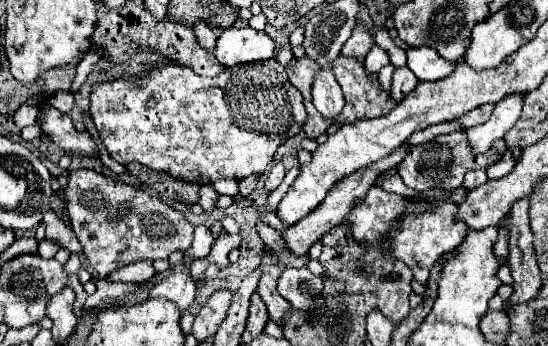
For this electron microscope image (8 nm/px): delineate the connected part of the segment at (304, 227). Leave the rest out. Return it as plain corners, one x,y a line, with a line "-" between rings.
404,143
400,149
396,149
396,151
390,153
388,157
384,157
384,161
376,161
376,165
368,165
368,167
364,167
364,169
352,173
350,177
344,177
344,181
336,183
336,187
328,193
328,197
324,199
324,203
322,203
320,207
316,207
310,215
306,215
306,217
304,217
302,221
298,221
296,225
286,227
286,229
282,231
282,237
284,237
286,245
290,247
290,251
292,251
294,255
308,255
308,249
312,247
312,243
316,243
318,239
322,239
322,237
324,237
330,229
334,229
336,225
344,223
344,217
348,217
348,213
352,211
352,205
356,205
356,201
358,201
360,197
364,197
364,193
368,193
368,189
376,183
376,179
378,179
380,175
384,175
384,173
390,171
390,169
396,169
396,167
402,163
402,159
406,157
408,149
410,149
410,145

